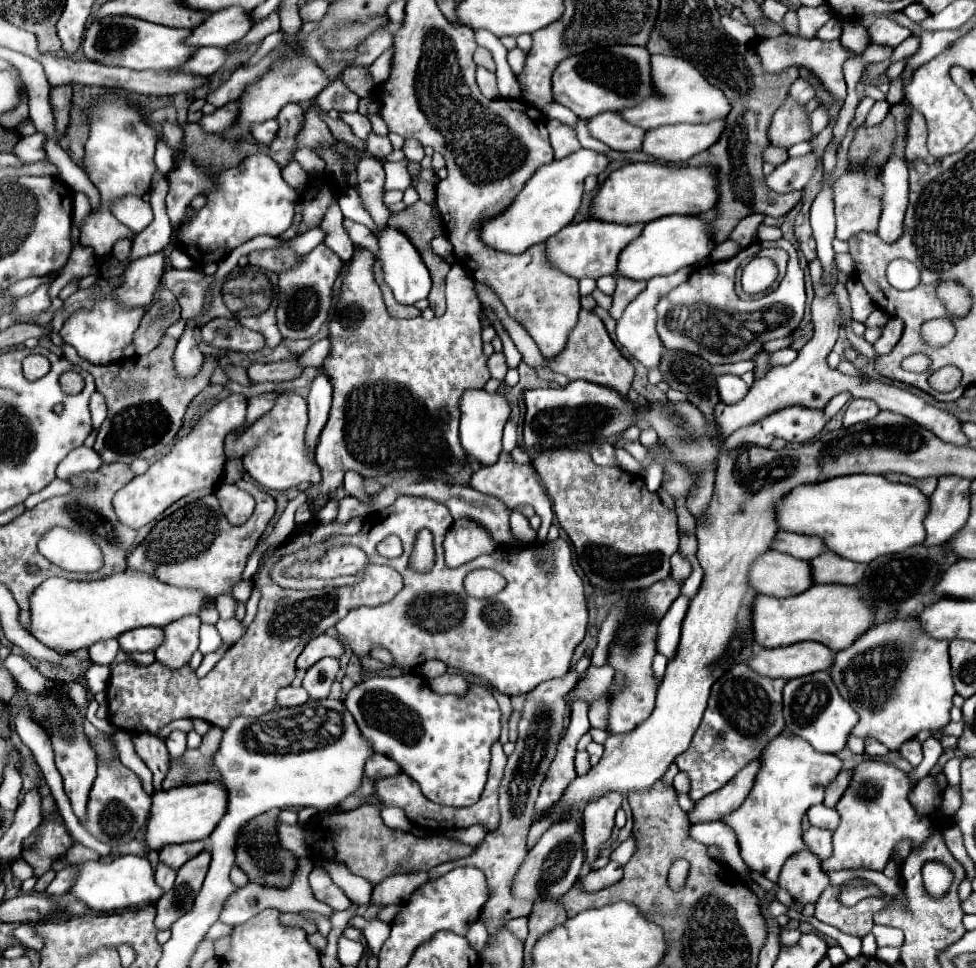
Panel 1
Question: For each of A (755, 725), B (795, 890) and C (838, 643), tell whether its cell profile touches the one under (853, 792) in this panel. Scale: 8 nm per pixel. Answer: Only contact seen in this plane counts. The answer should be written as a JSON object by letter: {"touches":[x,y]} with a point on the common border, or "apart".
{"A":"apart","B":{"touches":[821,867]},"C":"apart"}

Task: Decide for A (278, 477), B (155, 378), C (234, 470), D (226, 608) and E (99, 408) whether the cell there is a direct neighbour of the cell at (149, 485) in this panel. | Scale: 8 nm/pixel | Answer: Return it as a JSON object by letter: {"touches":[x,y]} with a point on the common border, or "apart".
{"A":{"touches":[223,444]},"B":{"touches":[157,456]},"C":{"touches":[223,472]},"D":"apart","E":"apart"}

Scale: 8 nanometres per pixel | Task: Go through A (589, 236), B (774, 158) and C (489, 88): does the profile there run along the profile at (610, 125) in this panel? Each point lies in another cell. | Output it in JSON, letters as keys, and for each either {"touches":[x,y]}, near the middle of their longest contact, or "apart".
{"A":"apart","B":"apart","C":"apart"}

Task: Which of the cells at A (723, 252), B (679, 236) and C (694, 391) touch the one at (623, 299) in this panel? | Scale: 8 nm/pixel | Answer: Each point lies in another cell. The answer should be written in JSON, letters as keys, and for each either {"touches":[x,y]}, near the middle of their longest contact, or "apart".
{"A":"apart","B":{"touches":[631,278]},"C":"apart"}

